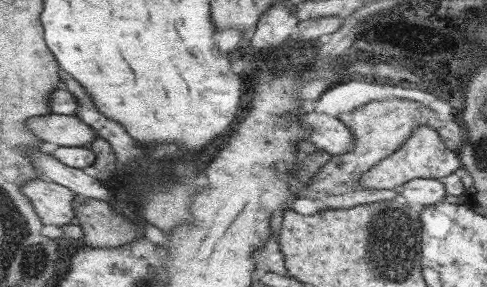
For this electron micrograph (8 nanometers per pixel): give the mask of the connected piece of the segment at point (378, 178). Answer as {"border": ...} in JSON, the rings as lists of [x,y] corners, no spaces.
{"border":[[[420,124],[413,129],[409,138],[406,138],[406,141],[401,143],[401,146],[393,154],[381,159],[368,171],[361,173],[359,186],[372,189],[398,190],[404,182],[409,182],[411,179],[440,179],[440,177],[450,175],[458,167],[460,167],[460,163],[458,163],[456,155],[452,155],[452,151],[442,145],[436,129],[428,124]]]}

